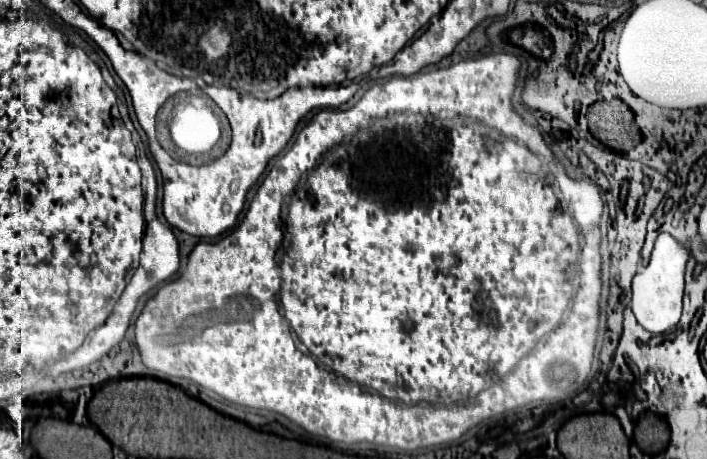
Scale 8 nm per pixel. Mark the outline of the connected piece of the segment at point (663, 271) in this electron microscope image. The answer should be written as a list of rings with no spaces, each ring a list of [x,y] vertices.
[[[661,233],[657,237],[649,265],[635,275],[631,309],[639,325],[643,325],[647,331],[665,333],[679,323],[681,299],[683,299],[683,273],[685,273],[687,257],[689,257],[689,251],[679,241],[675,241],[667,233]]]

